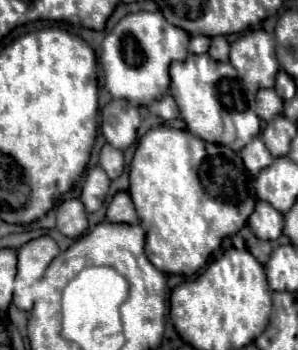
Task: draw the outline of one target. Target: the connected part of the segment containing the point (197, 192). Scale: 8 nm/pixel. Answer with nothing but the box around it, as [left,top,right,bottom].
[129,125,256,277]

